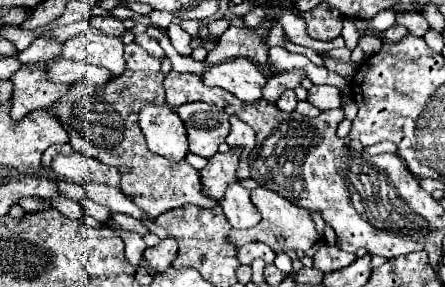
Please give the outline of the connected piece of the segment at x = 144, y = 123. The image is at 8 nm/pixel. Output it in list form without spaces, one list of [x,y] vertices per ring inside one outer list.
[[[145,104],[139,112],[139,126],[151,152],[169,160],[183,160],[189,152],[187,134],[179,114],[173,108]]]

